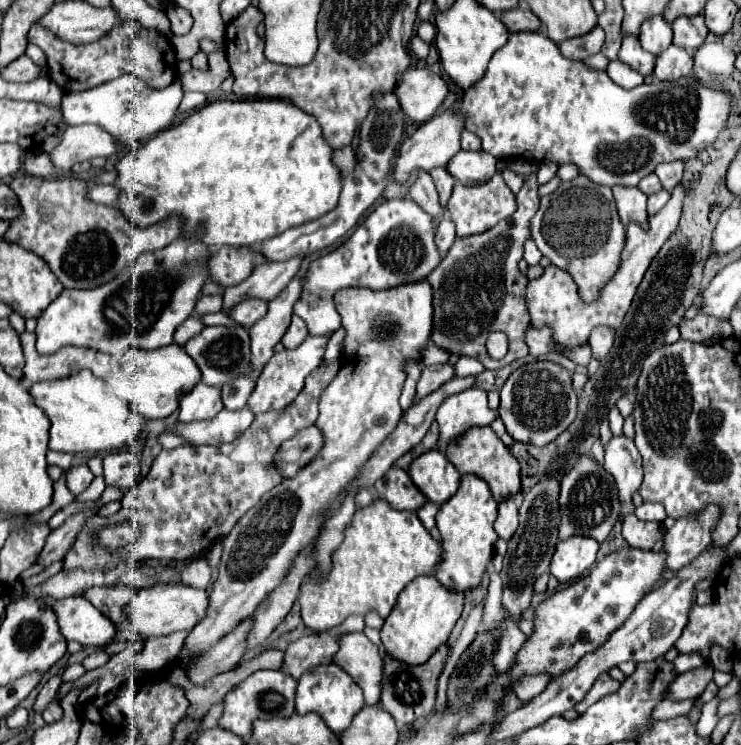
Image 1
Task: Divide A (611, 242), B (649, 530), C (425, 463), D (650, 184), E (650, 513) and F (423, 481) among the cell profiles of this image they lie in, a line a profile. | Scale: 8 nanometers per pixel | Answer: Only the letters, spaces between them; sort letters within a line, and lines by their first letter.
A
B
C F
D
E

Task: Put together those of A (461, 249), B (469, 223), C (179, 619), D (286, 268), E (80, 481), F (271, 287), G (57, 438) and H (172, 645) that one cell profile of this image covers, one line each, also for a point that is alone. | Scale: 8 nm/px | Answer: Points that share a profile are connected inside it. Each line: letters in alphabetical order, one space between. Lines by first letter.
A
B
C
D F
E
G
H

